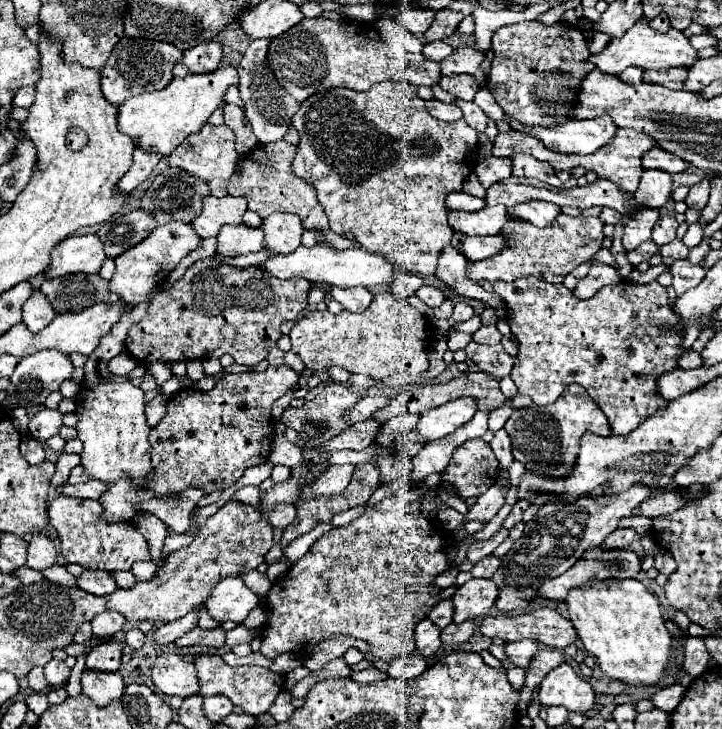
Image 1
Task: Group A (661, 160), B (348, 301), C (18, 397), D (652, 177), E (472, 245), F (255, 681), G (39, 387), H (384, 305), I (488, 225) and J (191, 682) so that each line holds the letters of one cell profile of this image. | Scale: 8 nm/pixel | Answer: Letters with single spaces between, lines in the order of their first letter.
A
B
C G
D
E
F
H
I
J

